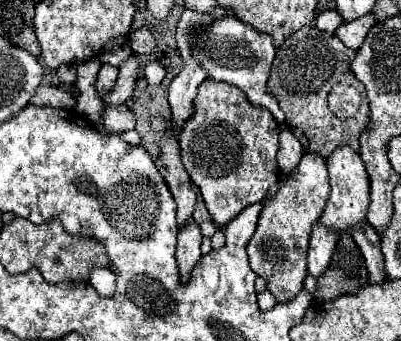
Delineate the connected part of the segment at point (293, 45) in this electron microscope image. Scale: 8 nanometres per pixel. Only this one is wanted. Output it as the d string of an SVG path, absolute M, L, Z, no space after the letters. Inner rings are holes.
M300 28L296 34L292 34L284 46L276 50L276 58L272 64L272 72L268 78L268 92L280 102L280 108L286 114L286 124L292 130L292 134L300 140L306 152L318 152L324 158L328 158L338 146L358 146L358 138L364 132L368 124L368 102L364 86L356 80L356 76L350 70L350 62L354 60L356 50L346 48L336 34L324 34L320 30L312 28ZM332 84L348 84L356 88L362 96L360 108L352 118L338 118L328 110L328 92L332 90Z

